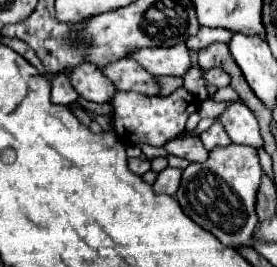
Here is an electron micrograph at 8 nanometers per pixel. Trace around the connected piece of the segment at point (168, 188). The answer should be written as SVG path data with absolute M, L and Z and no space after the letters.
M166 167L162 173L158 173L156 183L152 185L156 193L166 193L166 195L174 195L178 185L180 185L180 177L182 177L182 169L174 169L174 167Z

